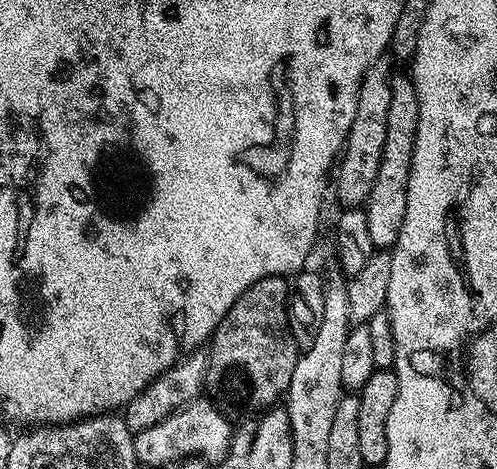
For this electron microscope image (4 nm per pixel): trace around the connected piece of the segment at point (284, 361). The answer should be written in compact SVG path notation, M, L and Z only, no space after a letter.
M283 277L259 279L227 311L207 345L209 366L205 393L226 415L256 415L280 402L289 391L299 350L289 330L289 281Z

